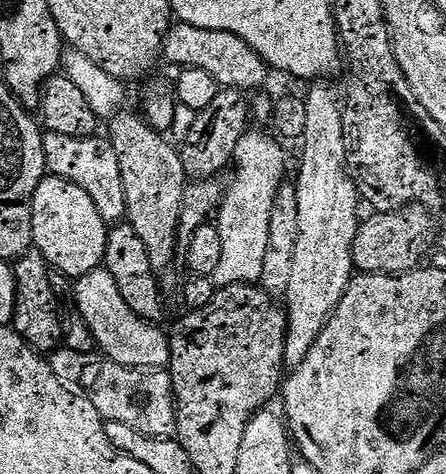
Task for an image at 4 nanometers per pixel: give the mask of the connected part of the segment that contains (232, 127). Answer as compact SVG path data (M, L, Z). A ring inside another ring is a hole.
M220 90L216 98L212 98L212 106L197 113L195 120L198 121L195 122L190 137L180 145L183 169L191 181L221 177L221 172L233 165L236 146L240 146L240 138L248 131L246 100L247 97L237 90Z

